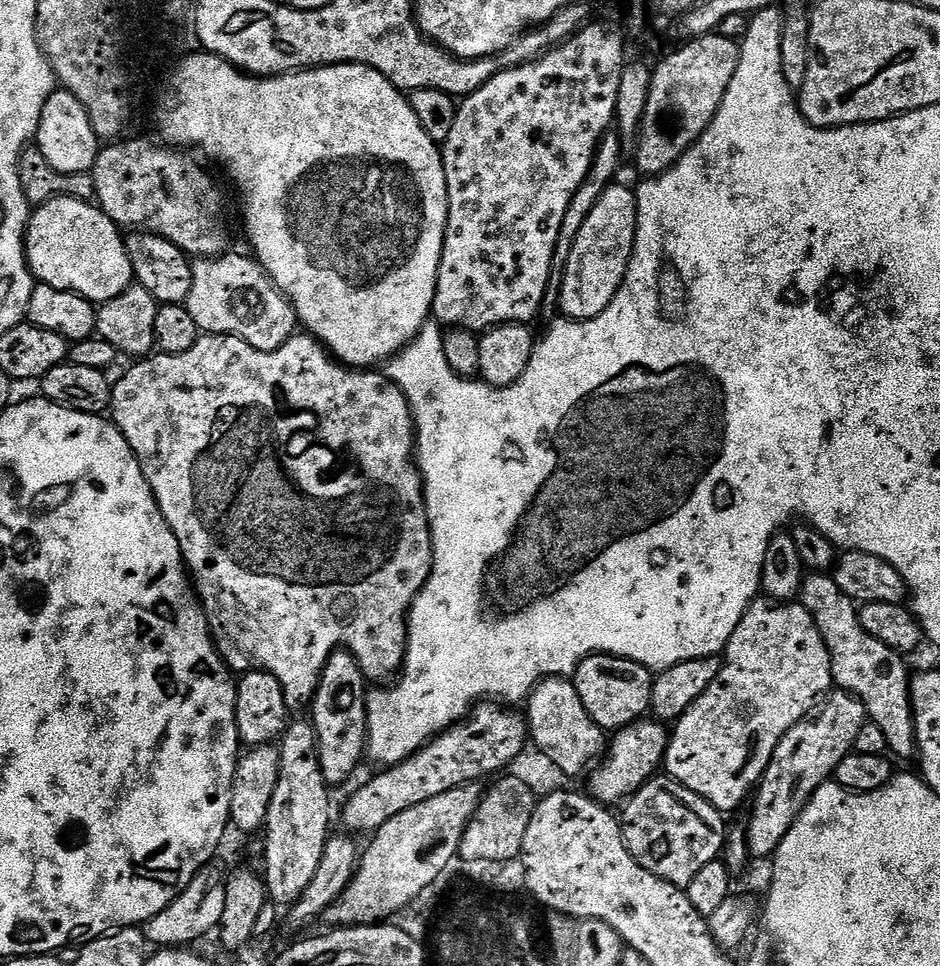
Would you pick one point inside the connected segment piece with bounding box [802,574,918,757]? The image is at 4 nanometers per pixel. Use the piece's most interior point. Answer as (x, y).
(865, 668)

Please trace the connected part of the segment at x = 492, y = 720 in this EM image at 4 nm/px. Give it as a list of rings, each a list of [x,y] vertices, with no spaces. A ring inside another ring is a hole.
[[[480,702],[473,707],[470,715],[453,724],[435,740],[428,741],[415,756],[403,763],[389,767],[381,776],[364,784],[344,804],[344,824],[352,832],[376,833],[390,818],[402,814],[402,810],[410,810],[410,806],[418,806],[418,802],[426,802],[430,798],[438,798],[438,794],[446,794],[446,790],[454,790],[463,784],[475,784],[483,781],[483,776],[492,776],[500,772],[511,760],[520,756],[520,751],[530,740],[530,729],[527,719],[520,716],[511,707],[500,702]]]

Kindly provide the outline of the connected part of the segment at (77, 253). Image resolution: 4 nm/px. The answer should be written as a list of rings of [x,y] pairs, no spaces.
[[[58,198],[49,204],[41,204],[31,213],[26,233],[26,255],[32,275],[41,284],[49,284],[58,290],[76,292],[85,296],[93,305],[105,304],[118,298],[127,288],[133,287],[132,263],[128,257],[125,237],[121,229],[95,203],[74,198]]]

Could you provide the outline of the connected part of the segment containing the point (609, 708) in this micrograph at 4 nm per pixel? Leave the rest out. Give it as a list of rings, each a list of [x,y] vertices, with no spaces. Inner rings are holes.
[[[588,656],[577,665],[574,683],[578,690],[578,698],[582,698],[582,706],[586,706],[586,714],[590,714],[592,721],[601,730],[627,728],[629,724],[647,717],[652,707],[653,669],[627,660],[625,656]]]

